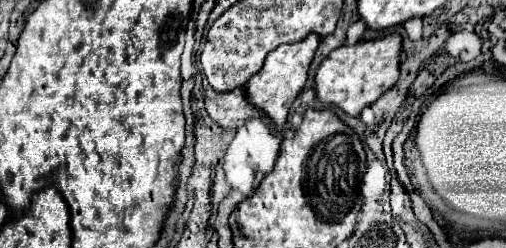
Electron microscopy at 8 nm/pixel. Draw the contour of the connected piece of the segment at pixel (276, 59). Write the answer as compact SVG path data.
M311 35L311 37L305 37L303 41L277 47L275 53L267 55L263 69L255 77L251 77L251 81L247 81L247 95L249 95L251 103L257 105L259 109L263 109L279 129L285 125L289 107L293 105L293 101L297 99L297 95L301 93L301 89L307 81L307 71L309 71L309 65L315 57L319 43L321 43L321 39Z

